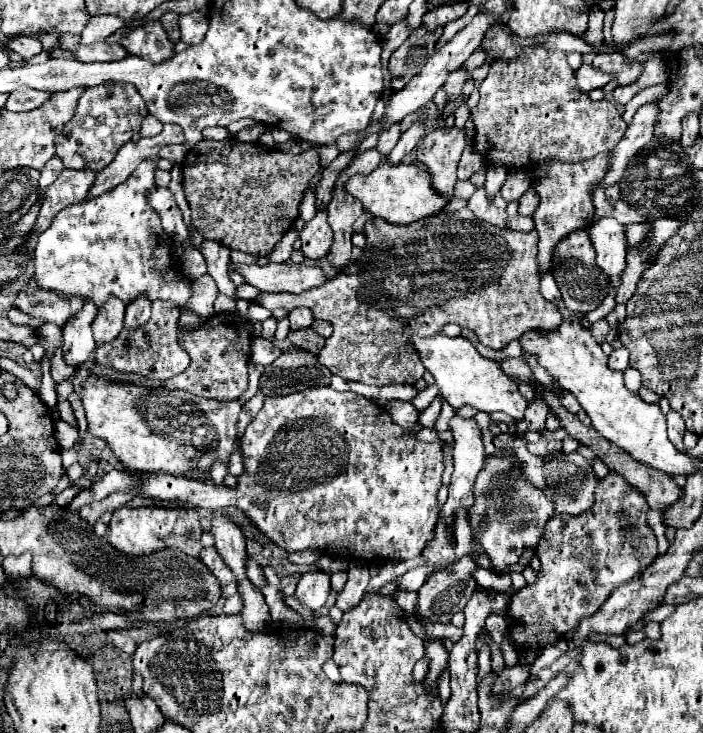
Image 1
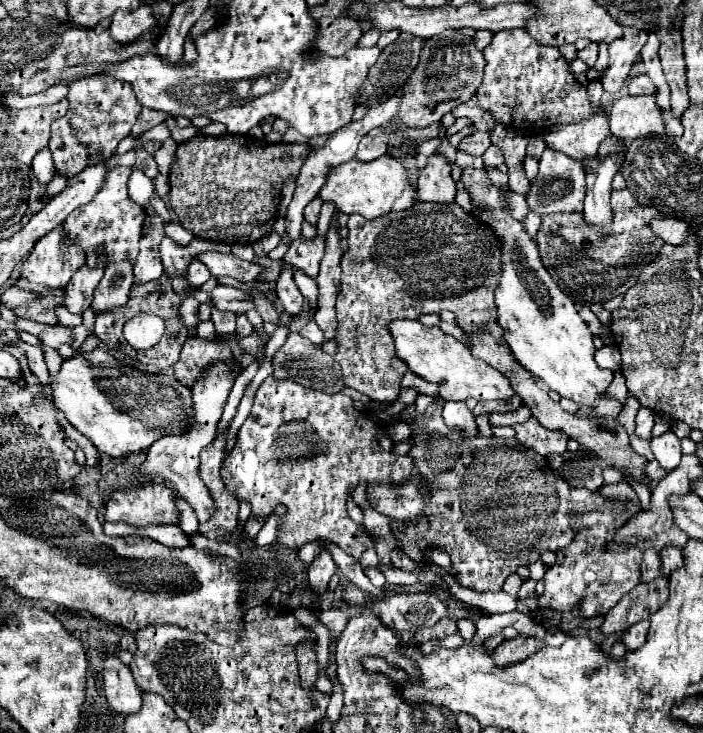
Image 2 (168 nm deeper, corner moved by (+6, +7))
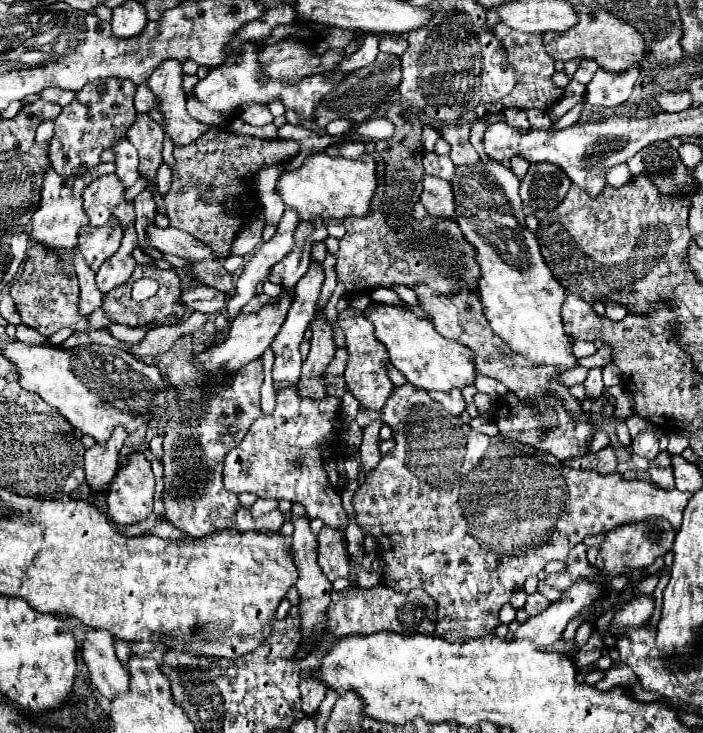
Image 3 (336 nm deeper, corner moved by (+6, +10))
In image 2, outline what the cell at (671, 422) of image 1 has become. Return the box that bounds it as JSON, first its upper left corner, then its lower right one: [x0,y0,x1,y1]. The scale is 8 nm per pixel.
[651,431,681,471]

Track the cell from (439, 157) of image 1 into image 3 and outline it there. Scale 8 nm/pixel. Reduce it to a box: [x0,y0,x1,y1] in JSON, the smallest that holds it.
[421,176,455,216]

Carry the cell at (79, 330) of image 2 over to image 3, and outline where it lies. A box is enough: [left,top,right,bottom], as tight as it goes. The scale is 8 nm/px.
[109,323,156,344]

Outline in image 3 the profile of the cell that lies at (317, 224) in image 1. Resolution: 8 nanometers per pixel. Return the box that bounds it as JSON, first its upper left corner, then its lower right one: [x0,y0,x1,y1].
[271,258,325,388]

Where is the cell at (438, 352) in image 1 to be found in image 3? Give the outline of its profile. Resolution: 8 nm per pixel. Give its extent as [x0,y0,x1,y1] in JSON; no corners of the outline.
[365,304,477,392]

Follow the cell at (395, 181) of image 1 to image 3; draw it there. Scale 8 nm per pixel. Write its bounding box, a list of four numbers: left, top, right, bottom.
[277,152,377,220]

